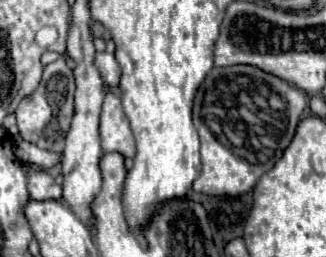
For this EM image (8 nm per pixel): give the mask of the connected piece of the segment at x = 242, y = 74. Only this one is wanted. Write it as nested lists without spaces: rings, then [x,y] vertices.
[[[236,64],[236,66],[214,66],[200,90],[192,112],[194,126],[200,134],[200,156],[202,156],[202,170],[200,176],[194,180],[194,192],[208,194],[208,196],[240,196],[254,188],[258,178],[268,172],[282,156],[286,146],[290,144],[296,124],[306,110],[306,96],[292,84],[284,82],[282,78],[268,74],[256,66]]]

